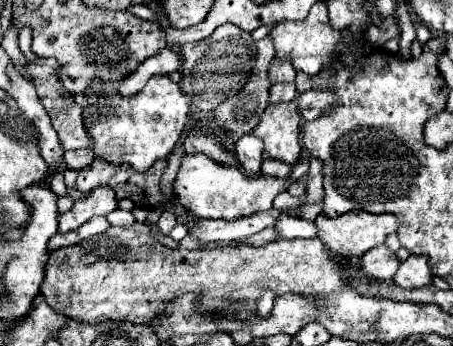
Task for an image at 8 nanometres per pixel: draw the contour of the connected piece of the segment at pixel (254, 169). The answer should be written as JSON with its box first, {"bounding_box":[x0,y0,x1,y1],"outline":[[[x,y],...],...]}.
{"bounding_box":[236,135,264,177],"outline":[[[244,135],[236,143],[236,157],[238,157],[242,169],[246,171],[246,175],[250,175],[250,177],[260,175],[262,151],[264,151],[264,143],[262,143],[262,139],[258,139],[254,135]]]}

